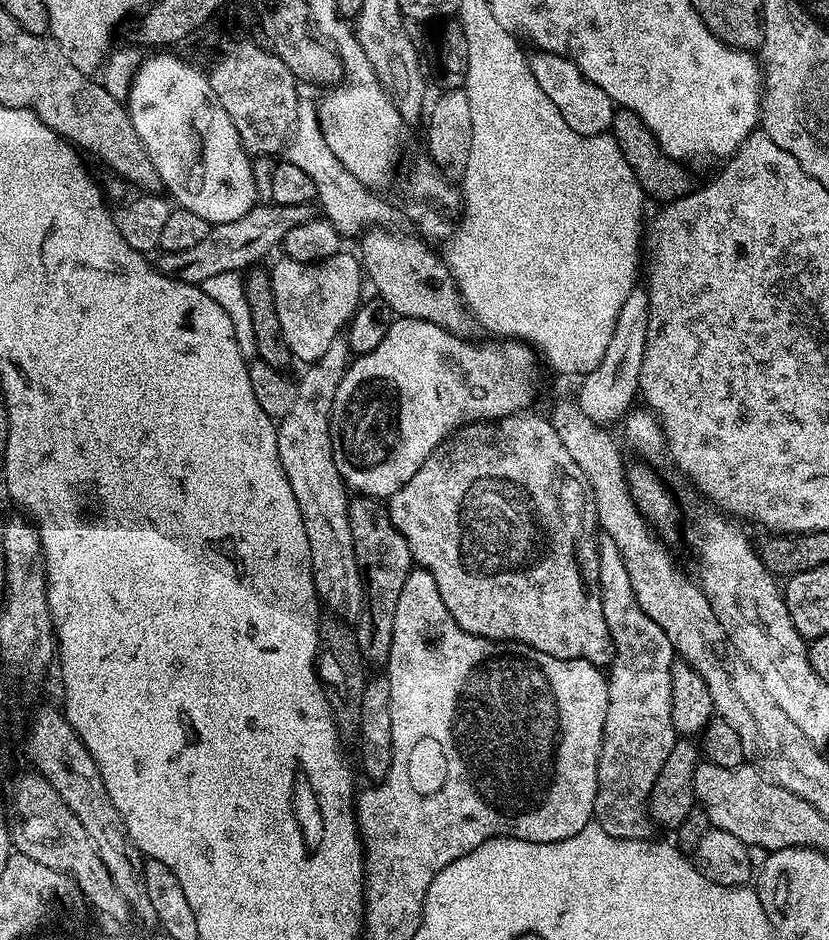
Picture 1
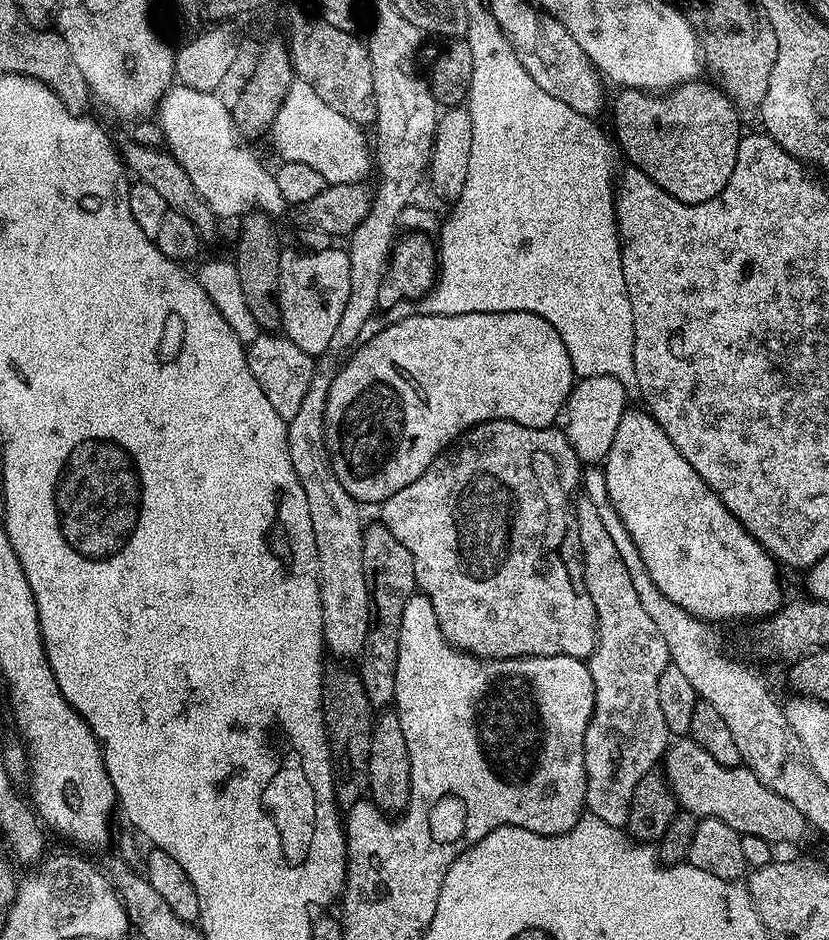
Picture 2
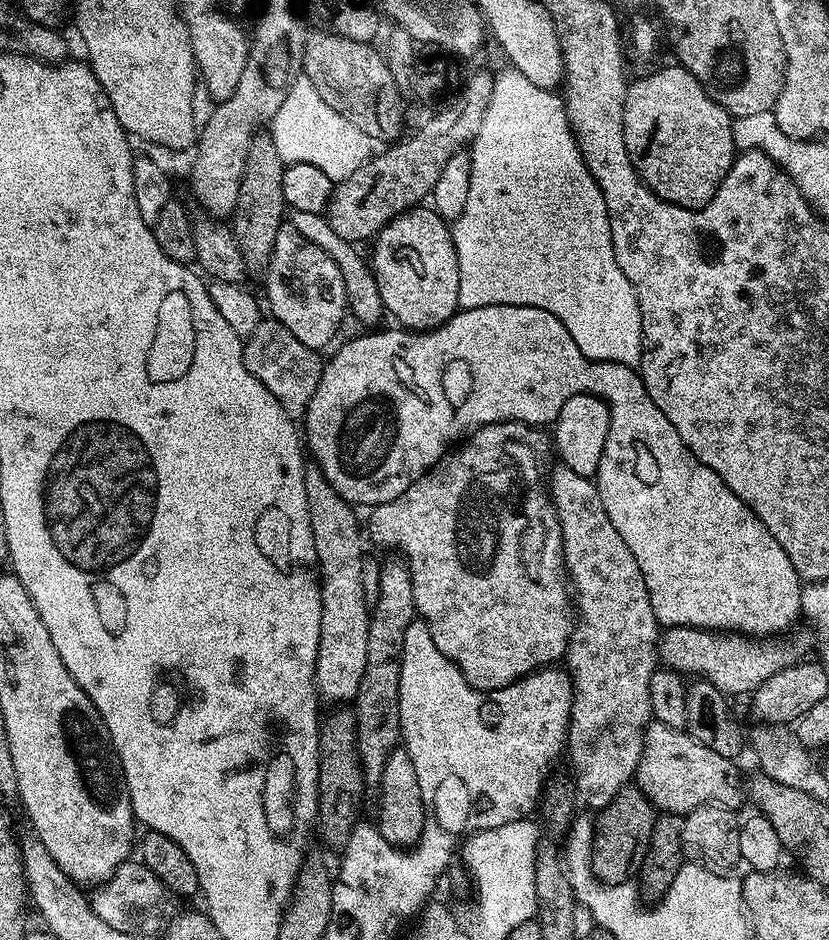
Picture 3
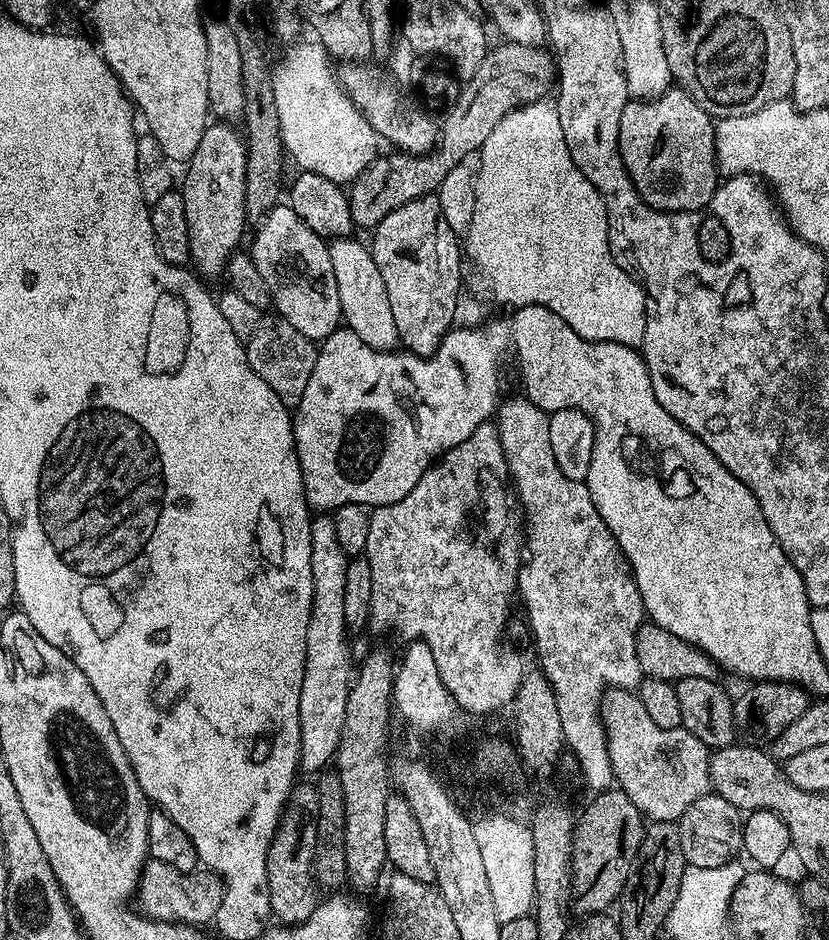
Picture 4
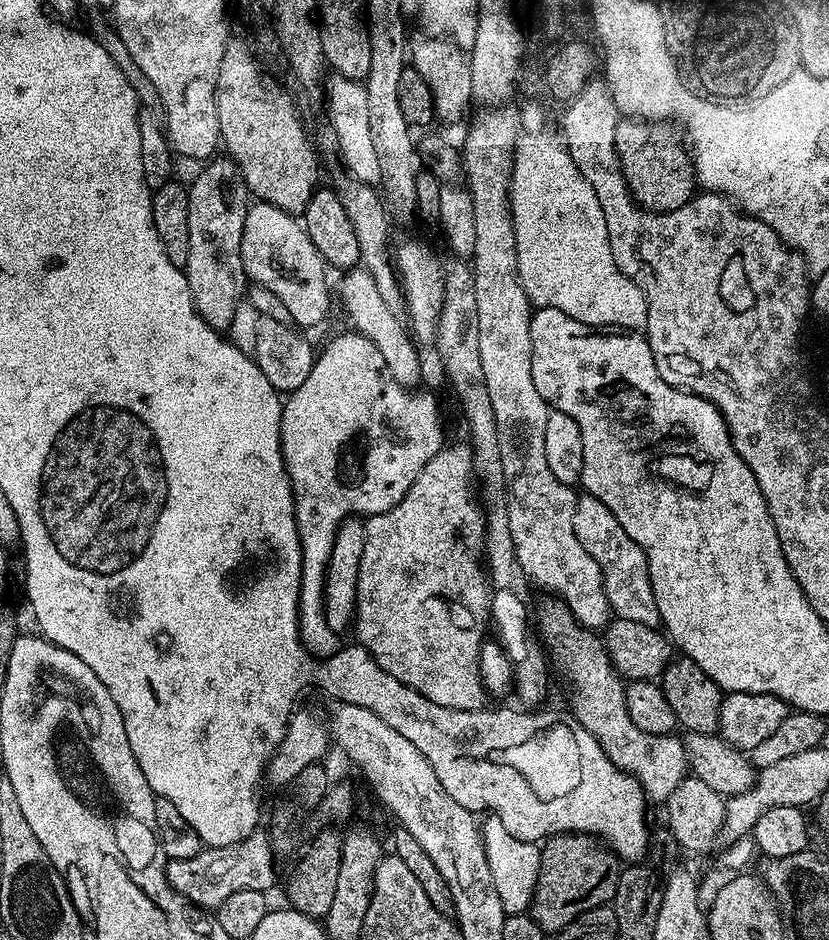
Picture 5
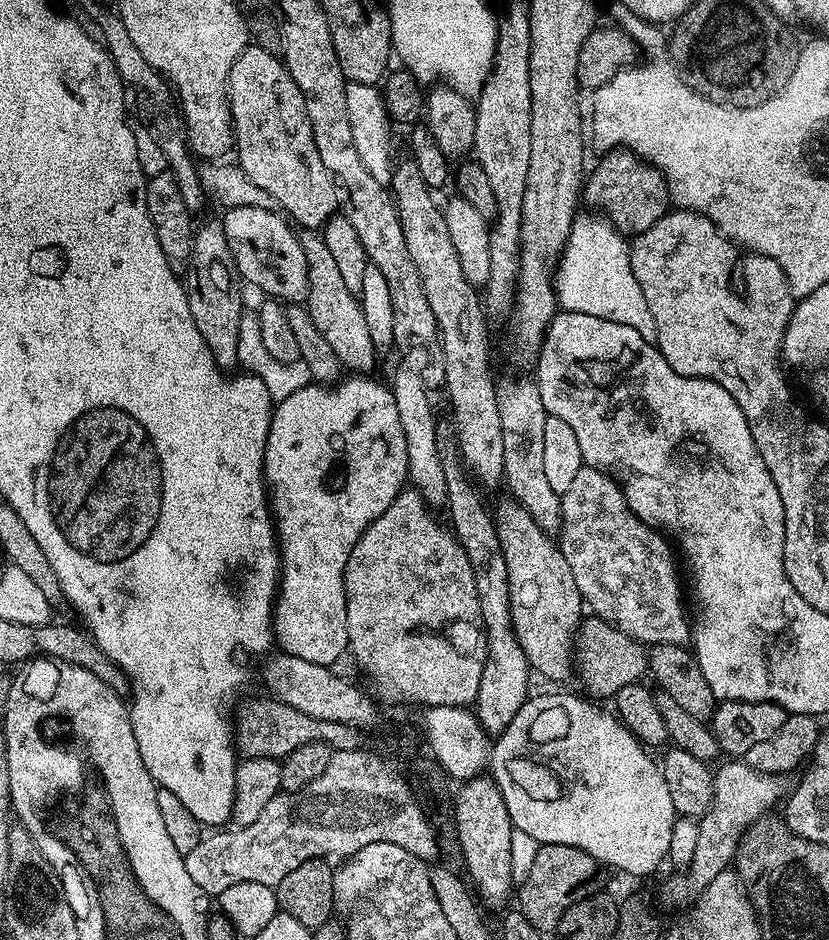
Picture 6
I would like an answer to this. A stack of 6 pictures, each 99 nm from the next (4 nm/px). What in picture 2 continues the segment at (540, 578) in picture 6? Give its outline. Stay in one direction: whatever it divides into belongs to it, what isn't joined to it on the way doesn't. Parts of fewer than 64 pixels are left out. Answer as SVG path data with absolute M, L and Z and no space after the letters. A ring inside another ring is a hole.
M680 738L669 743L668 750L662 757L662 771L668 778L668 785L672 787L673 794L676 795L677 805L683 811L690 812L697 818L713 816L726 822L726 826L730 826L741 836L762 838L773 846L796 844L807 832L810 832L807 818L797 808L790 806L790 802L786 802L786 798L782 798L778 794L774 794L774 790L762 786L760 779L749 768L743 766L727 768L722 766L722 762L714 762L714 758L710 758L710 754L706 754L706 750L702 750L702 746L695 744L691 738Z

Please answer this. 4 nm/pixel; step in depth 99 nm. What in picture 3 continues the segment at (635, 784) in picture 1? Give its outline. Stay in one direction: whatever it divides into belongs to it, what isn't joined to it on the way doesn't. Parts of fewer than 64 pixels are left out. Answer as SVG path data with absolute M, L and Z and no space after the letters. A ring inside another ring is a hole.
M553 464L552 473L546 476L546 487L558 514L564 568L578 613L566 653L566 671L572 677L572 720L568 723L566 756L572 759L571 775L579 803L599 810L633 783L644 749L644 731L653 723L650 678L658 667L658 621L654 606L650 606L642 570L638 570L634 554L630 554L626 542L622 542L618 530L610 523L595 483L582 474L574 474L574 470L564 464Z

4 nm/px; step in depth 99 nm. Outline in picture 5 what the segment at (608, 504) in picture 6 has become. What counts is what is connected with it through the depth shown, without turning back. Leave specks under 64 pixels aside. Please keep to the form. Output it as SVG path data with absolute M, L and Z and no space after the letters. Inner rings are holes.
M584 494L577 499L574 534L578 534L578 542L582 542L590 558L594 558L594 562L598 562L602 570L606 598L613 613L622 620L659 625L660 615L650 586L646 554L622 530L622 526L618 526L618 520L614 518L614 514L610 514L610 510L606 510L606 506L598 502L598 498Z

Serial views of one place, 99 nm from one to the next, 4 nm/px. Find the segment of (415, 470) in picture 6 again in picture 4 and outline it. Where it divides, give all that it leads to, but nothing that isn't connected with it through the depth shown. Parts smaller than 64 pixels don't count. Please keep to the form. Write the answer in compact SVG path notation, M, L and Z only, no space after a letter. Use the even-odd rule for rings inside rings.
M340 237L328 245L334 278L338 281L340 315L343 323L371 349L393 351L399 345L386 285L374 262L371 249L353 237Z

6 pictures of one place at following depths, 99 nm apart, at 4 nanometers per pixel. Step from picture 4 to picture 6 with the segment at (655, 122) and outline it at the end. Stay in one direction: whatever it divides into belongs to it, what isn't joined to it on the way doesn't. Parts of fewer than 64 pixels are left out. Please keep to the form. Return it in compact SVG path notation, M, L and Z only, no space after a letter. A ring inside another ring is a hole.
M614 148L603 153L600 160L600 168L587 173L582 189L582 200L585 205L593 204L597 213L603 214L609 224L613 224L622 234L636 237L640 232L650 230L654 222L659 220L670 211L670 197L668 183L663 172L659 172L650 164L645 164L644 159L631 152L628 148Z

